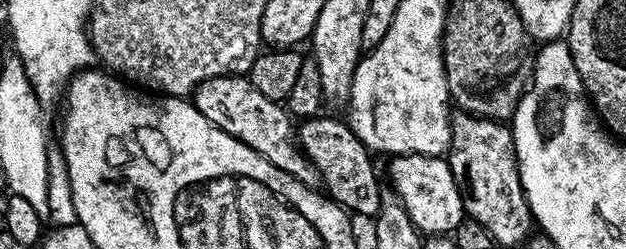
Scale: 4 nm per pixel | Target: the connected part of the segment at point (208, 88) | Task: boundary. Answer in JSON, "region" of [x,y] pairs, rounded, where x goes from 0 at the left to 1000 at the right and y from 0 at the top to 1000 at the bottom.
{"region":[[[390,301],[340,309],[324,325],[307,373],[305,414],[327,462],[331,490],[401,586],[401,602],[420,618],[427,651],[446,667],[446,683],[465,699],[494,755],[505,759],[513,739],[513,703],[471,574],[471,498],[466,498],[470,486],[463,454],[444,406],[420,394],[420,378],[414,378]]]}

